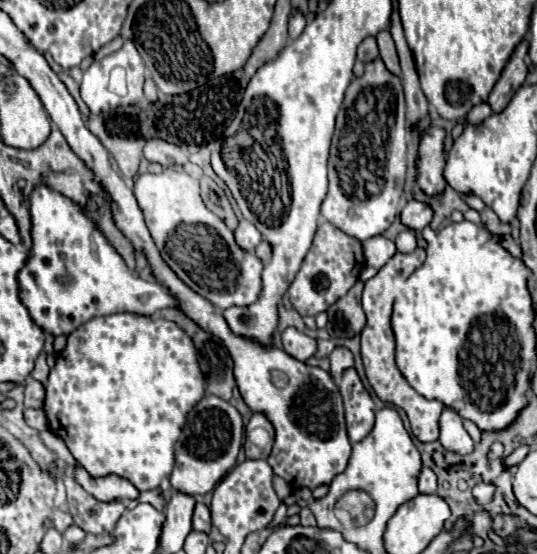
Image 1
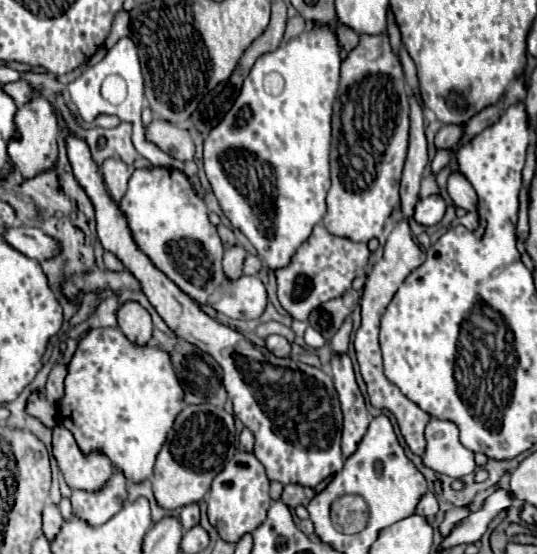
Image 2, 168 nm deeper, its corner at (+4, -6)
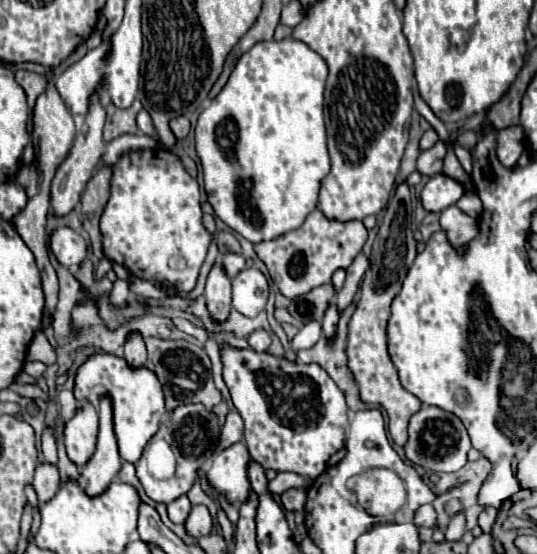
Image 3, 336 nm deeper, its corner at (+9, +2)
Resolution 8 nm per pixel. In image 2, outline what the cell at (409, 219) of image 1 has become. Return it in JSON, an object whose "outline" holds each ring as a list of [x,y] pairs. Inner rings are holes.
{"outline":[[[434,194],[418,200],[414,218],[424,226],[432,226],[444,218],[444,212],[446,212],[446,200],[440,194]]]}

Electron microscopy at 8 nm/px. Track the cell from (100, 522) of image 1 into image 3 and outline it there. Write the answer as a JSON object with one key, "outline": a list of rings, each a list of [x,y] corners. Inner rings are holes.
{"outline":[[[101,398],[97,412],[99,412],[97,450],[91,456],[91,462],[87,462],[87,466],[81,468],[81,474],[77,480],[79,488],[91,498],[97,498],[103,492],[107,492],[107,488],[111,486],[111,482],[117,478],[121,470],[117,438],[111,426],[111,402],[107,402],[107,398]]]}

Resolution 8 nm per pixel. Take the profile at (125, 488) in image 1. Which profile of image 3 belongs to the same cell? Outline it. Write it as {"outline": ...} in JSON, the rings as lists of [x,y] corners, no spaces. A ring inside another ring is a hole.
{"outline":[[[93,404],[81,406],[71,420],[65,422],[63,440],[67,448],[67,456],[77,468],[83,468],[89,458],[95,454],[99,434],[99,416]]]}

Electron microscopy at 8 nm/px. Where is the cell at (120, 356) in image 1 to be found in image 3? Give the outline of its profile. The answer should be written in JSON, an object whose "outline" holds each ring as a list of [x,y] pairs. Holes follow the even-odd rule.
{"outline":[[[111,352],[93,354],[77,368],[73,396],[79,404],[95,402],[95,398],[103,396],[111,398],[113,426],[119,444],[119,454],[123,460],[131,464],[135,464],[141,458],[145,444],[155,436],[163,420],[163,414],[167,412],[163,388],[157,374],[147,366],[131,366],[125,358]]]}

